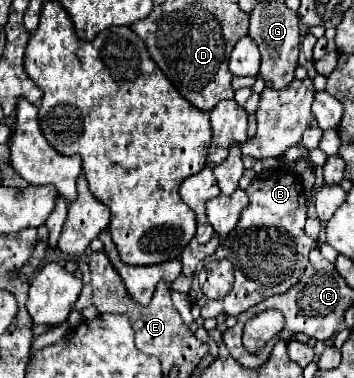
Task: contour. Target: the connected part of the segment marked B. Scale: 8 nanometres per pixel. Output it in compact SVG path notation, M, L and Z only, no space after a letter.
M285 167L263 173L265 177L255 177L251 185L245 189L249 197L249 205L241 211L241 219L237 227L227 235L223 245L217 247L215 257L231 259L235 265L235 285L231 293L219 301L207 299L201 291L191 291L191 299L201 307L201 317L217 317L217 315L239 315L247 311L251 305L275 295L289 291L303 275L311 249L317 247L313 237L307 237L303 227L307 219L305 207L305 191L301 185L301 177Z

